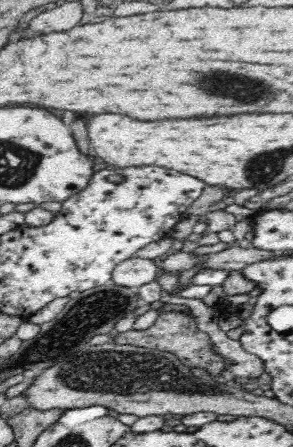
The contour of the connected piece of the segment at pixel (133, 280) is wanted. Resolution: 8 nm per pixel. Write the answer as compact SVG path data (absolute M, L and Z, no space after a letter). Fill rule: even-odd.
M132 256L114 267L110 280L120 287L137 288L154 281L160 269L153 260Z

